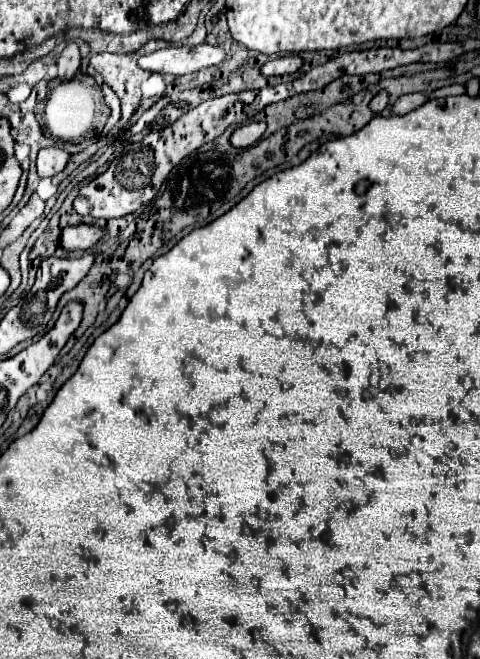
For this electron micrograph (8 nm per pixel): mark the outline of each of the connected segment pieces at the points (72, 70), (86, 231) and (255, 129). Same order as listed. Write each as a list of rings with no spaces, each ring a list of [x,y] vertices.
[[[74,42],[68,44],[62,50],[56,64],[58,64],[58,78],[60,80],[72,80],[74,74],[78,72],[78,68],[80,68],[80,50],[78,50],[78,46]]]
[[[78,224],[78,226],[68,226],[68,228],[64,228],[62,238],[60,238],[60,244],[62,244],[64,250],[70,250],[70,252],[88,250],[88,248],[92,248],[102,236],[104,236],[102,230],[92,228],[92,226],[88,226],[88,224]]]
[[[264,122],[244,124],[244,126],[240,126],[240,128],[236,128],[236,130],[232,132],[230,144],[232,144],[234,148],[250,148],[250,146],[254,146],[254,144],[262,138],[264,130],[266,130],[266,124],[264,124]]]

